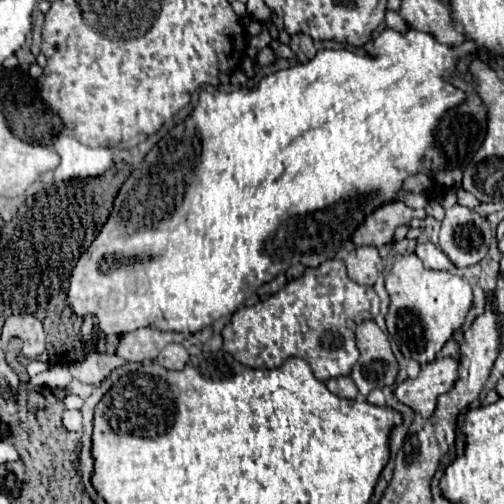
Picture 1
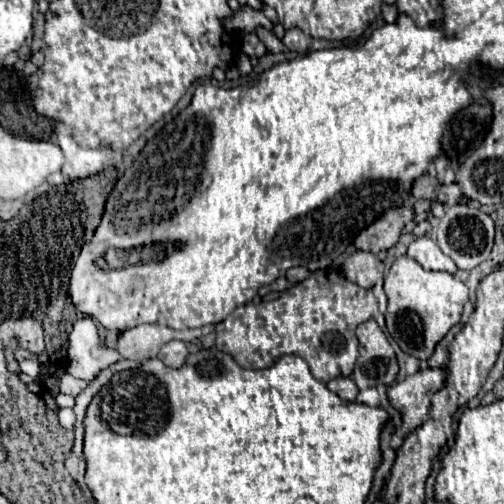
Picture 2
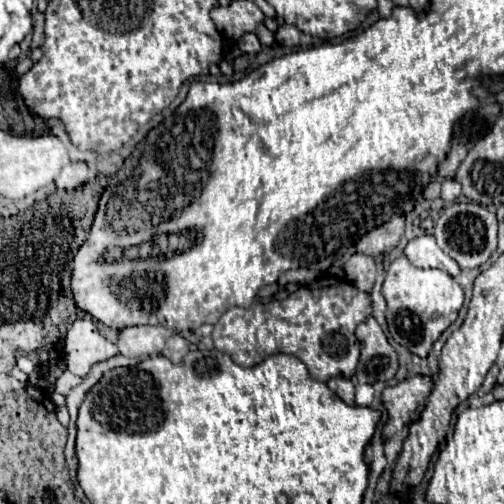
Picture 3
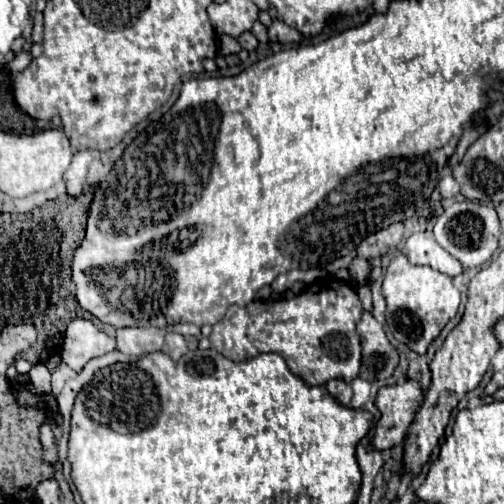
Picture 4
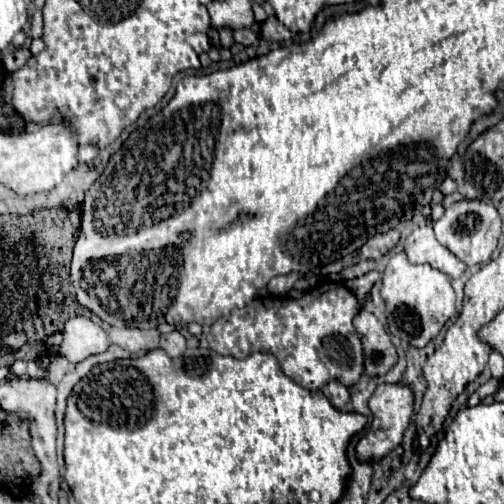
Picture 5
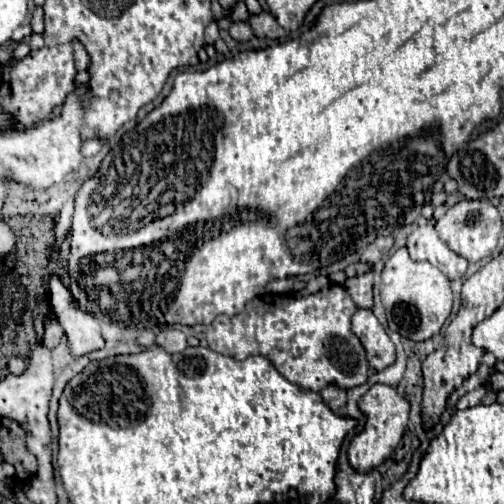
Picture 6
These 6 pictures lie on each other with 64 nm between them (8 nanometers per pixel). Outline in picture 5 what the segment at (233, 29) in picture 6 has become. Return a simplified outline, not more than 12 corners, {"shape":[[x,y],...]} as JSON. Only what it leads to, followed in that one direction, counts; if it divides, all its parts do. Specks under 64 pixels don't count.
{"shape":[[252,28],[232,30],[236,42],[250,46],[256,42]]}

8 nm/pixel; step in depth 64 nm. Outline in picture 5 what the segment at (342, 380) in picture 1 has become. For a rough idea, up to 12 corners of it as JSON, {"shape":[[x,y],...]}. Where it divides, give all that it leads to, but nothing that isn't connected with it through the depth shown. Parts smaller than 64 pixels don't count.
{"shape":[[340,382],[322,388],[336,410],[346,410],[350,392]]}

